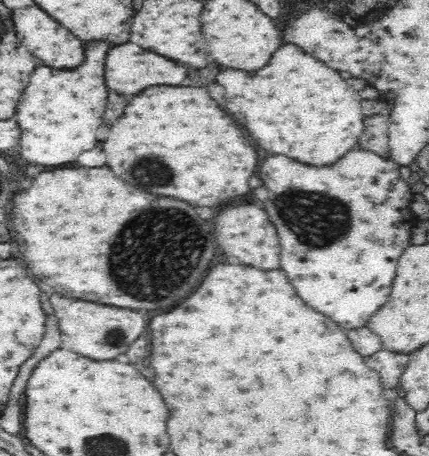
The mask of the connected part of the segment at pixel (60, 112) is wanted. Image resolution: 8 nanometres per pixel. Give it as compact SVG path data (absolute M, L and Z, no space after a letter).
M88 44L86 60L76 70L38 68L32 72L18 106L16 122L20 128L18 152L22 160L38 166L60 166L74 162L82 150L98 144L96 130L102 124L108 88L104 86L106 44Z

